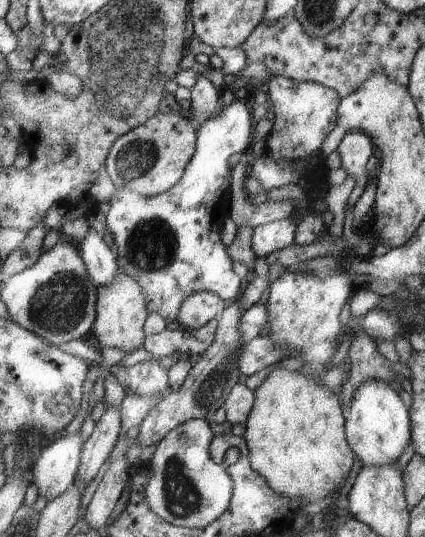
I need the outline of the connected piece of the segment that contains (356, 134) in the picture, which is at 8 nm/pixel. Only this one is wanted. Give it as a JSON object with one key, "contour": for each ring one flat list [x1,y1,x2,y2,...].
{"contour":[[360,131,349,132,337,151,342,159,342,168,348,171,349,177,354,177,358,186,366,187,370,180,368,161,377,155,372,139]]}

